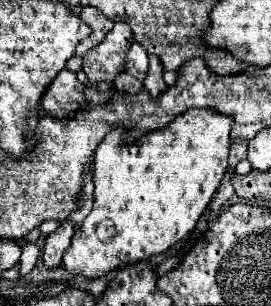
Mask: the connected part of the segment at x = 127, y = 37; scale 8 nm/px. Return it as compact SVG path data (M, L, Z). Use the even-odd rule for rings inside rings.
M116 22L106 38L84 54L84 66L90 82L112 82L124 70L124 54L132 42L132 30L124 22Z

